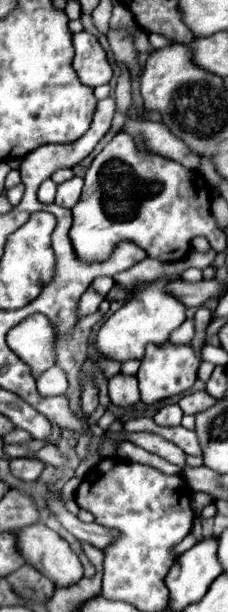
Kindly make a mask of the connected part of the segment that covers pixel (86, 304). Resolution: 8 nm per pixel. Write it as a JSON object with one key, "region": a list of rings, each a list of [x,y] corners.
{"region":[[[88,289],[88,291],[80,297],[80,301],[78,301],[78,319],[96,313],[98,307],[100,307],[100,303],[102,303],[102,299],[104,299],[102,295],[98,295],[98,293],[94,293],[94,291]]]}

